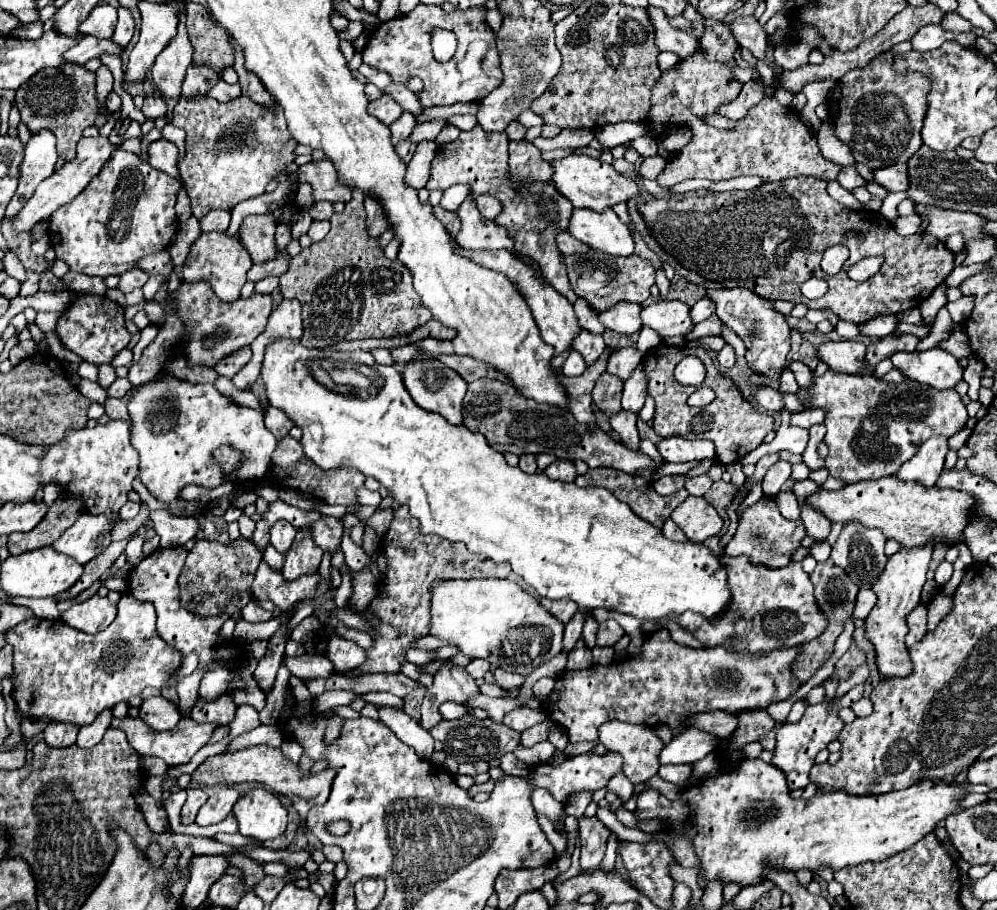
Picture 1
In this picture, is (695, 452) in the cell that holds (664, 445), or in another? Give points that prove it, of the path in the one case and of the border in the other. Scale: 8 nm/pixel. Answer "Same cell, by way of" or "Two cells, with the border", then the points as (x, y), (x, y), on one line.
Same cell, by way of (674, 447), (680, 453)

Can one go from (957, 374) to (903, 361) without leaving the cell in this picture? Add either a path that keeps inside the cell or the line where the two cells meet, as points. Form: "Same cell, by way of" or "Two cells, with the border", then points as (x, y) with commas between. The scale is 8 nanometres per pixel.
Same cell, by way of (943, 362), (931, 366)

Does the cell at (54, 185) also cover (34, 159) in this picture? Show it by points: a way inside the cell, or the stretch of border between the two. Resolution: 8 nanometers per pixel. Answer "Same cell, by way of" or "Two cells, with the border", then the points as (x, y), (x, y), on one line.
Two cells, with the border (13, 219), (31, 199), (39, 184), (49, 178), (49, 176), (52, 176), (55, 170)

